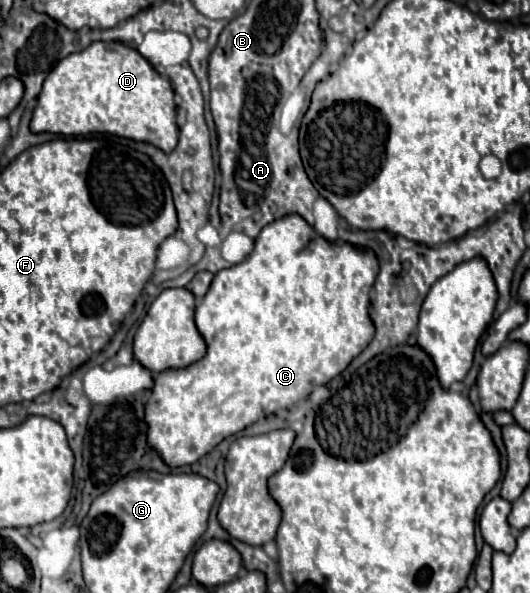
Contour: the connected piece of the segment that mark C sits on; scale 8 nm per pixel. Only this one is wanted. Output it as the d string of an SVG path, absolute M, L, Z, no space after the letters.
M298 214L284 216L280 220L274 220L266 228L262 228L262 232L258 234L258 238L254 242L254 252L244 262L218 272L214 276L212 284L210 284L208 294L196 306L196 328L198 328L200 336L206 342L206 348L208 348L206 356L202 360L190 364L184 370L166 370L166 372L160 372L160 374L154 376L152 394L150 394L150 400L148 400L146 408L144 408L144 422L148 426L148 430L146 430L148 446L152 450L156 450L158 456L170 468L180 468L180 466L186 466L186 464L194 464L204 454L208 454L214 446L218 446L224 438L242 432L250 424L262 420L266 414L274 412L276 408L294 406L296 402L310 396L310 392L316 386L328 384L332 378L342 374L348 368L348 364L368 346L368 342L374 336L374 328L370 328L368 306L370 306L370 288L372 288L372 284L376 280L376 274L378 274L378 260L376 260L374 252L370 252L370 248L356 248L352 244L332 244L332 242L324 240L322 236L318 236L316 230L310 224L306 224L306 220L302 220L302 216L298 216Z

